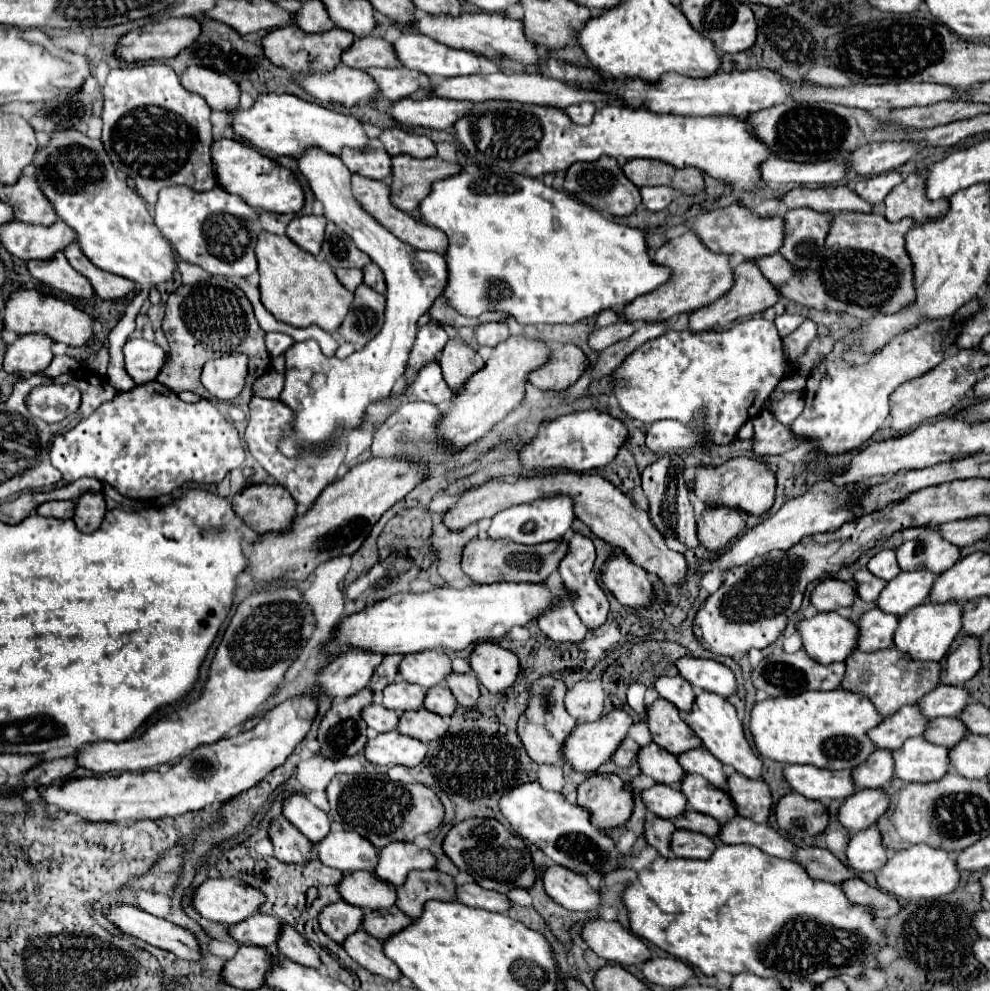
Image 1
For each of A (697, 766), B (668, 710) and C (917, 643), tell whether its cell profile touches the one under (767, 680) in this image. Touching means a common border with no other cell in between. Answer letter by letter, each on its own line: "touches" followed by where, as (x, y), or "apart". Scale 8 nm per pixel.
A: apart
B: apart
C: apart

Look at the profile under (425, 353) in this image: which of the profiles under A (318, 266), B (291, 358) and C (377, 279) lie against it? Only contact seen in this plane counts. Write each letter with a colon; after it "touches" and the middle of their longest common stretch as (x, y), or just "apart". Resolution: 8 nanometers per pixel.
A: apart
B: touches (410, 353)
C: apart

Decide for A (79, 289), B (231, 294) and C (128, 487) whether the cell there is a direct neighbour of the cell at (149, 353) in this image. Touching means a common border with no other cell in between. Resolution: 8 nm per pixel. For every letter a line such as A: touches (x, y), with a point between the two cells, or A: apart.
A: apart
B: touches (161, 366)
C: touches (145, 383)

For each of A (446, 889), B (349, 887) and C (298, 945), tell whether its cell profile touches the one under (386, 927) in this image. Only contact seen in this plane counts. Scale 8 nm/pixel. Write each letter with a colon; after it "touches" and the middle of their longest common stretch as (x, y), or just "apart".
A: touches (404, 912)
B: touches (380, 908)
C: apart

